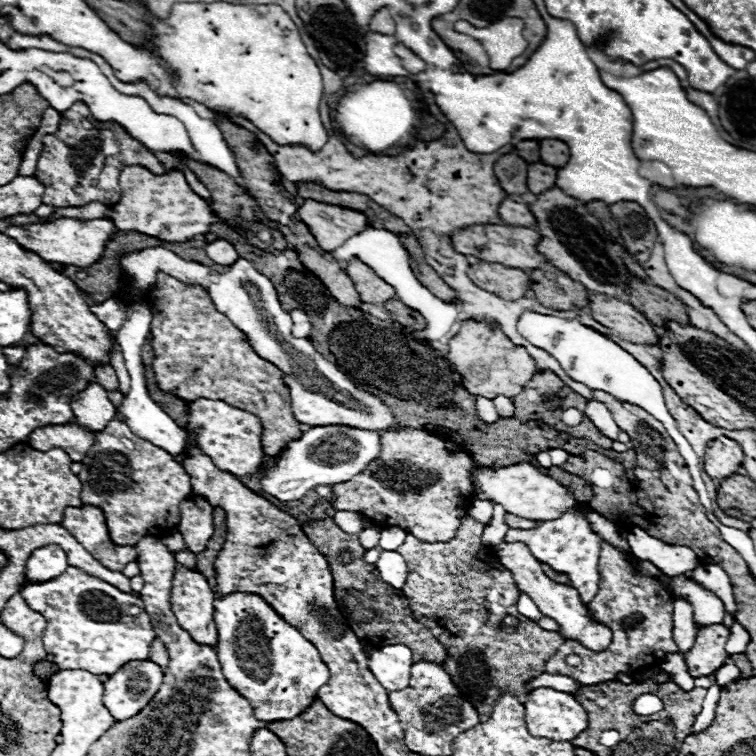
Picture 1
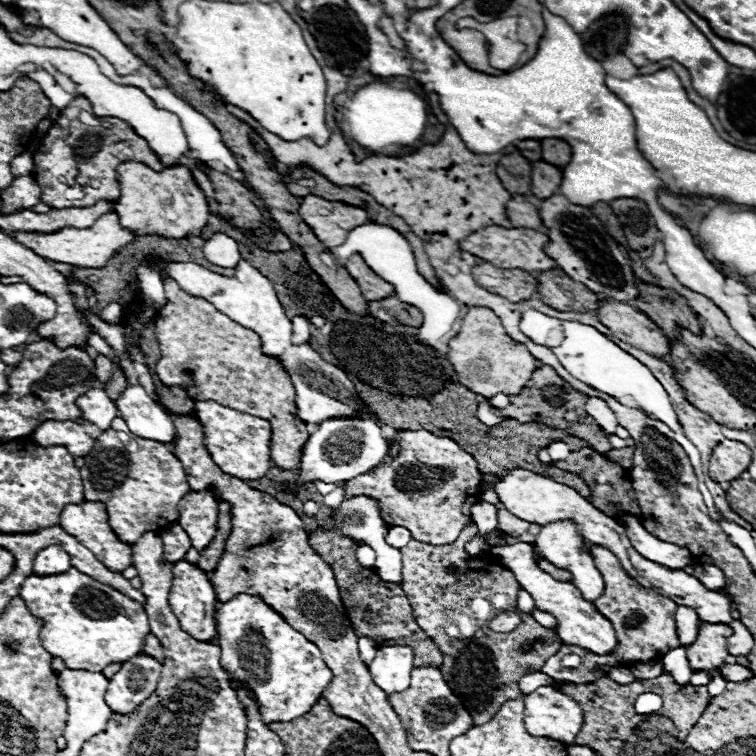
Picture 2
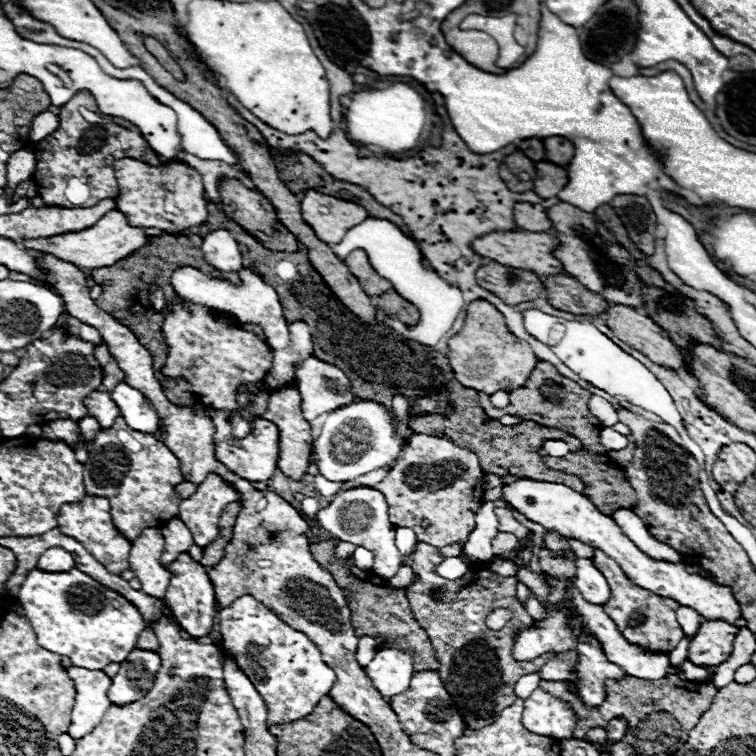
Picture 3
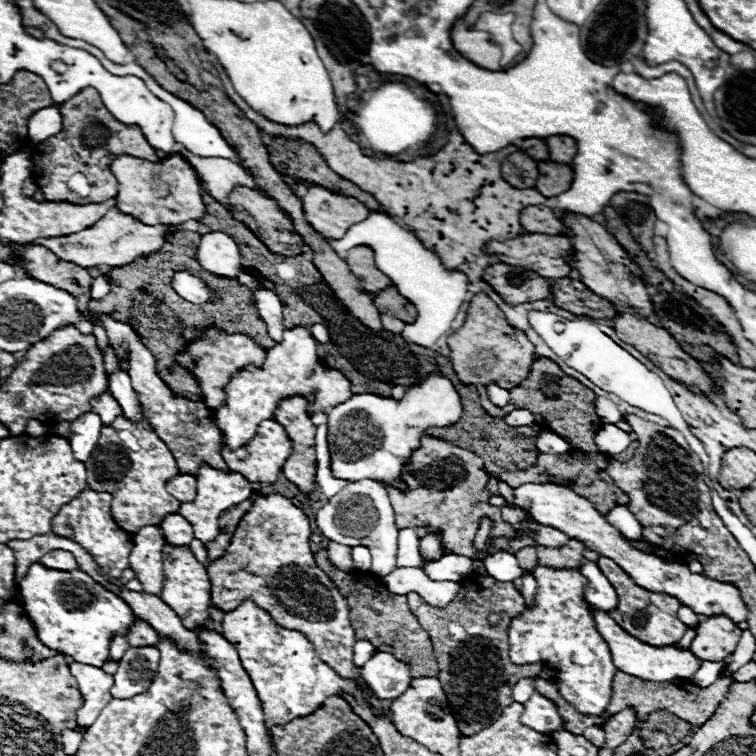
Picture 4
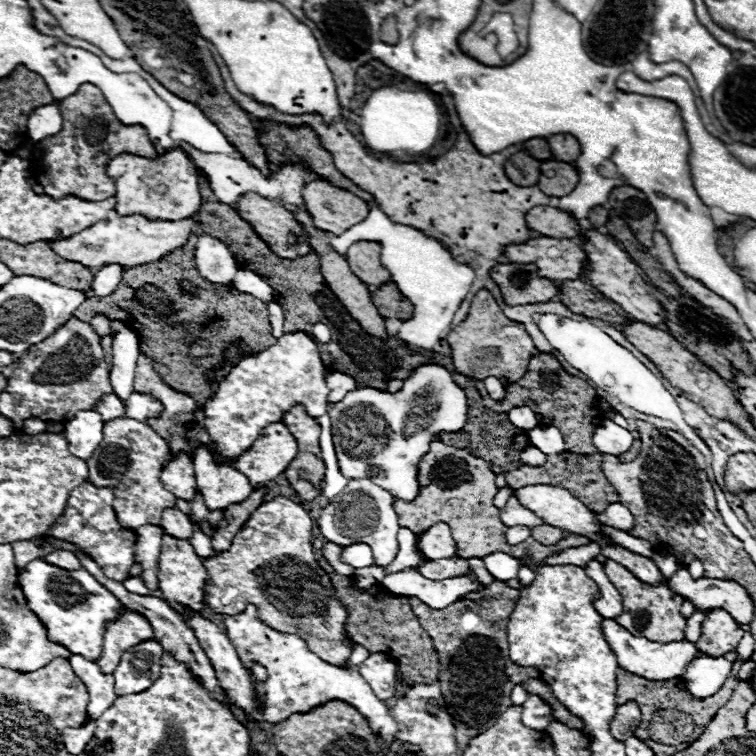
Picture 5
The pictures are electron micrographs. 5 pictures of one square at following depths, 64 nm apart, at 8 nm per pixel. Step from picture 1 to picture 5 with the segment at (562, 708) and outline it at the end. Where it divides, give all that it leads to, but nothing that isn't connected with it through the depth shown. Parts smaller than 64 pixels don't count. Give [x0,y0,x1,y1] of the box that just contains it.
[522,694,554,730]

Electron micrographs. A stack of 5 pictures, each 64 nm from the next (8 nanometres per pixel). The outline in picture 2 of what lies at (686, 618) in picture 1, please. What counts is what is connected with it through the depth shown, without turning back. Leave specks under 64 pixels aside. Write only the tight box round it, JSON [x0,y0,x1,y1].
[676,606,700,647]

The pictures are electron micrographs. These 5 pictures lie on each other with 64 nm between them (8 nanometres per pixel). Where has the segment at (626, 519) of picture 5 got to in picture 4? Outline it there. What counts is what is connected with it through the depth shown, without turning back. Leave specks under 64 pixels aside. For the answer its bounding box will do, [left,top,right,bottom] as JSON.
[606,506,642,540]

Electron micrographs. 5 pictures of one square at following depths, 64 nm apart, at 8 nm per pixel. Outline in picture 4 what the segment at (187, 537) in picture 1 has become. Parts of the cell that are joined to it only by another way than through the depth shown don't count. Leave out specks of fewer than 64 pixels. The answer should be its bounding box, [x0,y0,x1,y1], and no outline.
[178,464,254,542]

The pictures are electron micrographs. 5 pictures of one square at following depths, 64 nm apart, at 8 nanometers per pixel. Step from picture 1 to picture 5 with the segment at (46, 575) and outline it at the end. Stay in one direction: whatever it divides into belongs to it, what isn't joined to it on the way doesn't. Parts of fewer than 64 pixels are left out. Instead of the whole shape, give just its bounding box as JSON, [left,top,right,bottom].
[44,550,82,570]

